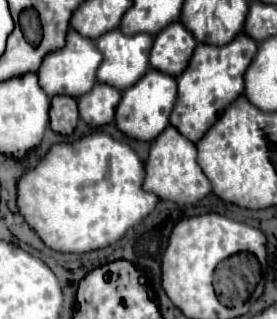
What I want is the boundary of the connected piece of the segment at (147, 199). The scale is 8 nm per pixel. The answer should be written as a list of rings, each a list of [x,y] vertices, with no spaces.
[[[95,131],[76,142],[54,144],[48,154],[18,178],[18,210],[42,242],[58,252],[90,252],[114,244],[132,226],[140,224],[156,206],[158,198],[142,190],[144,164],[125,142]]]

